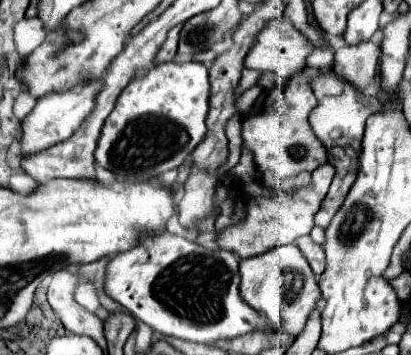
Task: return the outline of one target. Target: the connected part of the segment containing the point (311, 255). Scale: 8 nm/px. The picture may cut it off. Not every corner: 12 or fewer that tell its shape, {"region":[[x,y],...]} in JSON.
{"region":[[309,236],[293,244],[305,254],[311,270],[319,276],[325,270],[325,252]]}

